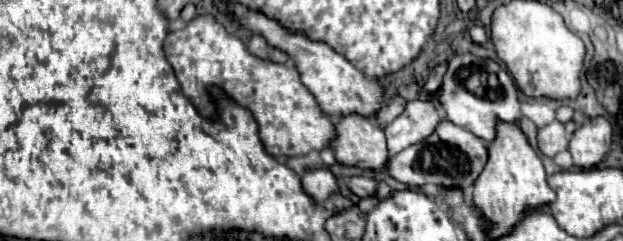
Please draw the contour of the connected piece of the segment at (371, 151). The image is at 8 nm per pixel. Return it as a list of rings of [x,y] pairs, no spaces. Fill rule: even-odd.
[[[348,114],[336,122],[336,136],[330,140],[330,148],[340,164],[358,166],[368,170],[384,170],[388,164],[386,136],[374,120]]]

